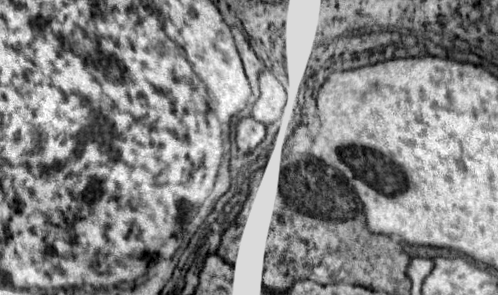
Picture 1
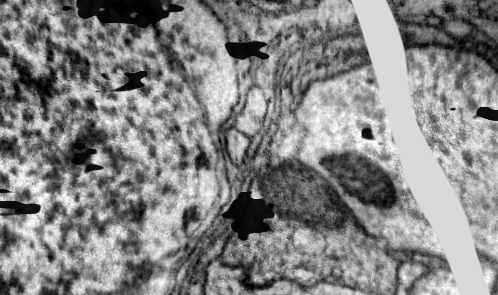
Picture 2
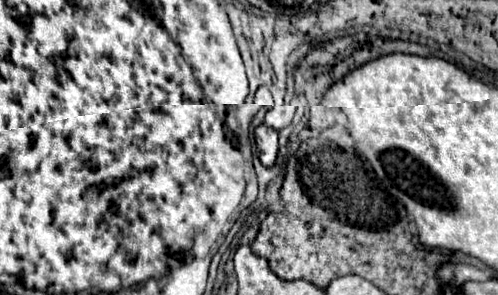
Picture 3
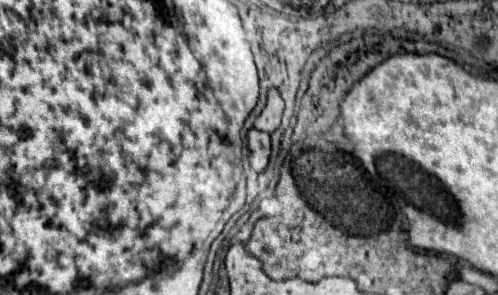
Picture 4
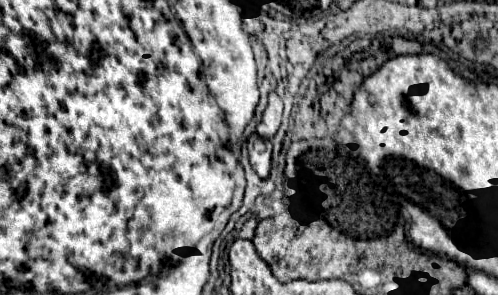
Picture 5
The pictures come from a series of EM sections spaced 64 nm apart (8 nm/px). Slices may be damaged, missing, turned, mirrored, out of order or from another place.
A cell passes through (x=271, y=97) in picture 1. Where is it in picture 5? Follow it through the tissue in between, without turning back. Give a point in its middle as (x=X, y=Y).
(x=271, y=121)

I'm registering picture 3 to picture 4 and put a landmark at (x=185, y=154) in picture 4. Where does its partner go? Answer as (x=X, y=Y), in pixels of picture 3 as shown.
(x=196, y=153)

